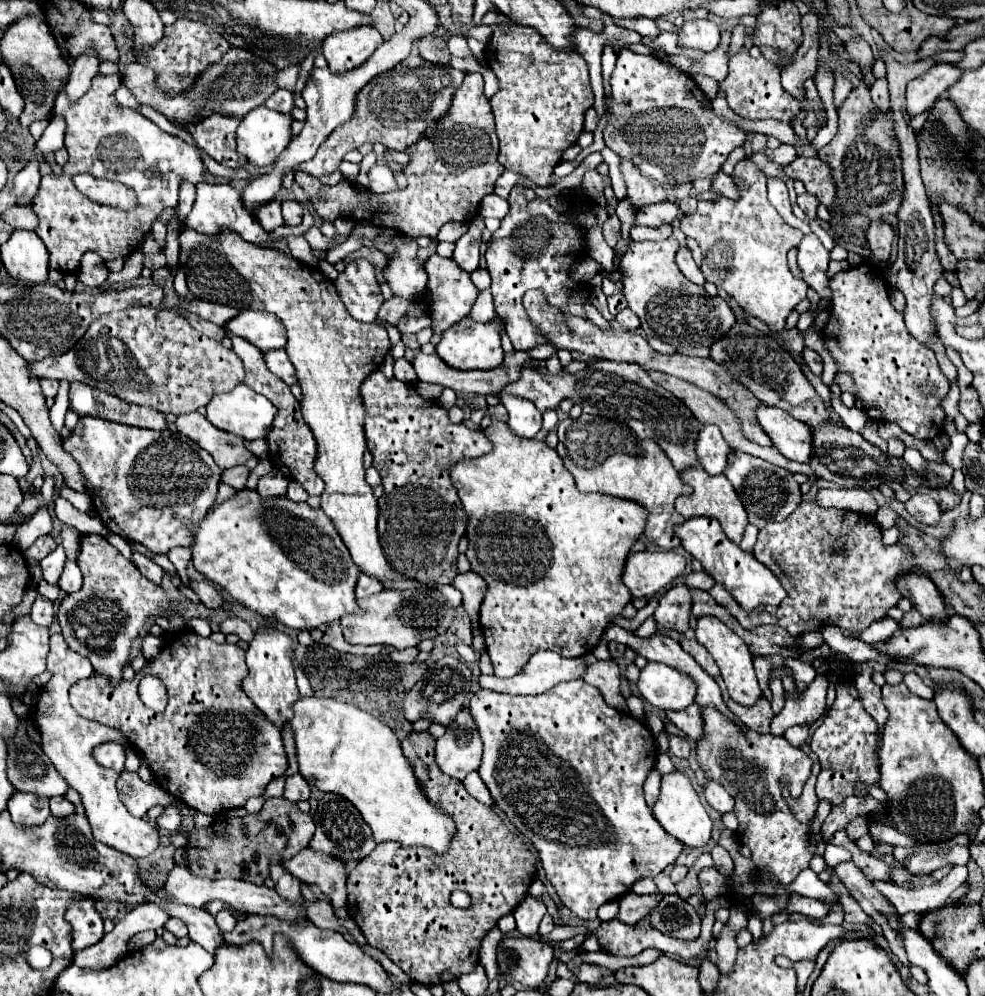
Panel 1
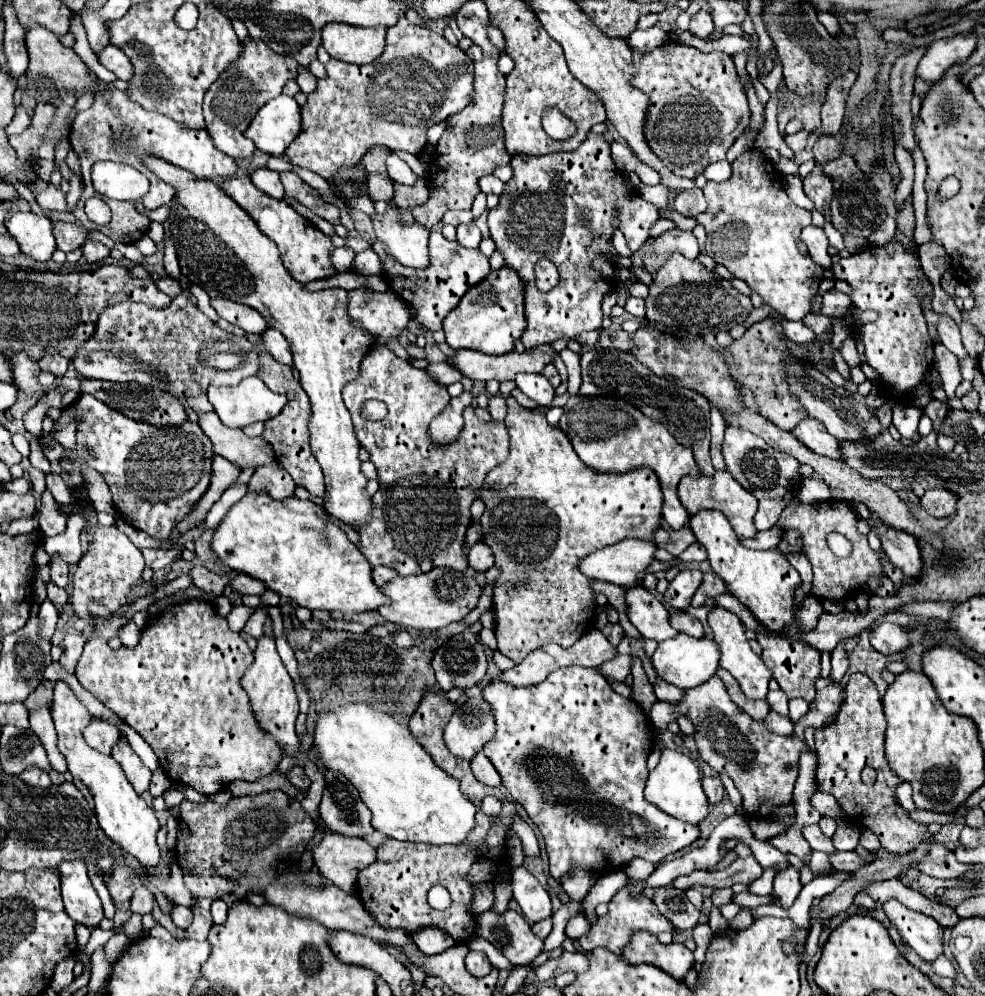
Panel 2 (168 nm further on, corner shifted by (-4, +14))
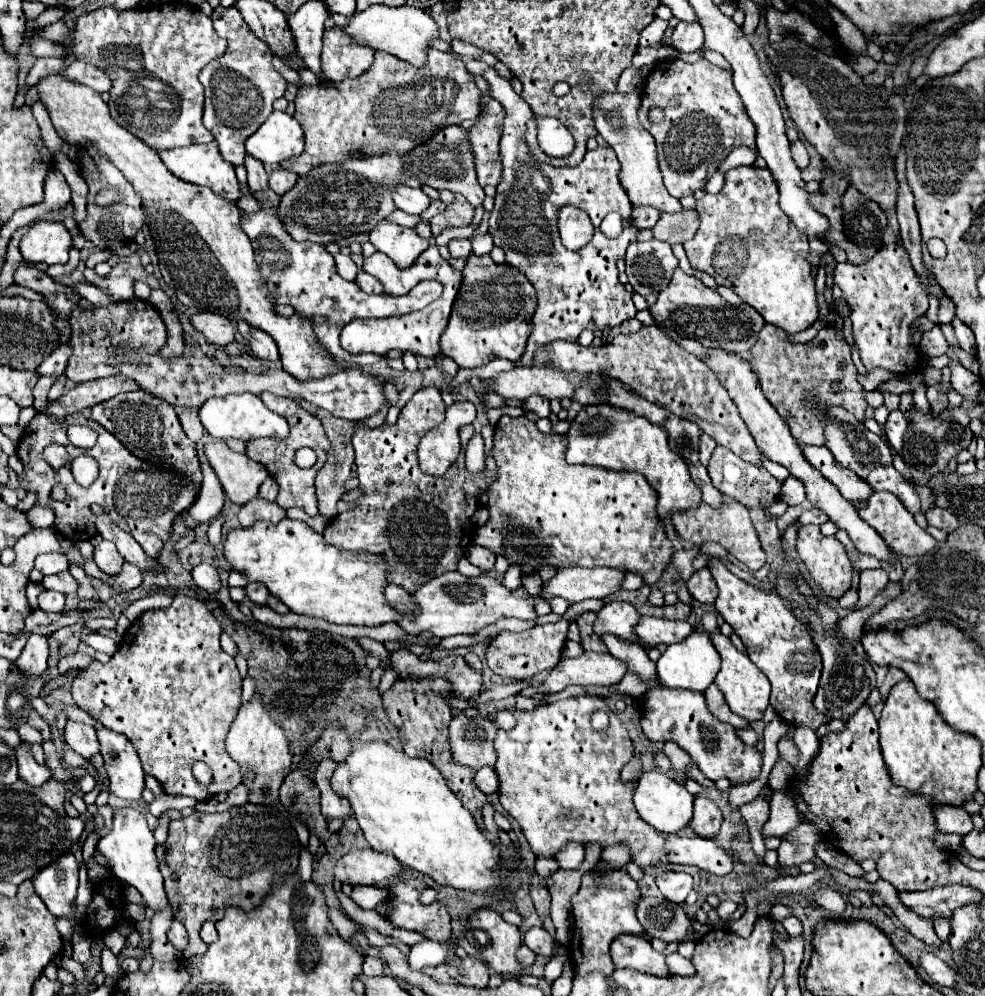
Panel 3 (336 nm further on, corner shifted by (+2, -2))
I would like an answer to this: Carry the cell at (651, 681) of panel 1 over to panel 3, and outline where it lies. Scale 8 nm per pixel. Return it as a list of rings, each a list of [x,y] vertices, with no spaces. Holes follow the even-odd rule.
[[[692,632],[692,636],[688,636],[688,640],[668,646],[662,652],[660,660],[656,662],[656,668],[658,668],[656,674],[658,674],[658,680],[662,686],[676,688],[676,690],[684,688],[684,690],[692,690],[692,692],[704,692],[714,682],[714,676],[720,670],[720,656],[706,634]]]

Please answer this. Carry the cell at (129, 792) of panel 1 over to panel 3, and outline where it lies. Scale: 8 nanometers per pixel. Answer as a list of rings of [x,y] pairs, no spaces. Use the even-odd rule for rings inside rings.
[[[104,726],[98,728],[98,740],[108,772],[108,790],[124,800],[140,800],[144,792],[144,770],[132,744]]]

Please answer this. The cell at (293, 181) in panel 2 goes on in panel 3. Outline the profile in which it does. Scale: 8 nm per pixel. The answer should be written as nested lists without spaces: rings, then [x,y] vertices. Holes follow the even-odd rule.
[[[280,168],[280,170],[276,170],[276,172],[270,174],[270,188],[272,188],[278,196],[284,196],[288,190],[294,188],[296,180],[298,180],[298,176],[296,176],[294,172],[288,172],[288,170]]]

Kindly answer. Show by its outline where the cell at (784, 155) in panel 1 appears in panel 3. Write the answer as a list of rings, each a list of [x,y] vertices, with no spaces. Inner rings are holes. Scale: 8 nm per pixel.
[[[800,140],[792,144],[792,158],[800,170],[804,170],[808,166],[808,152]]]

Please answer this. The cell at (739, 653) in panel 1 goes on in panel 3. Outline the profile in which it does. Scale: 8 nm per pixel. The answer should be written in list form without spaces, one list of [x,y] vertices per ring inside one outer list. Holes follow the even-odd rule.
[[[716,632],[716,634],[712,634],[712,644],[714,644],[714,648],[718,650],[718,654],[722,658],[722,668],[716,674],[714,684],[724,694],[726,704],[730,706],[730,710],[734,714],[738,714],[738,716],[742,716],[742,718],[746,718],[750,722],[762,720],[764,710],[768,706],[768,698],[770,698],[770,682],[768,682],[768,678],[752,664],[752,660],[748,660],[748,656],[744,656],[742,652],[738,652],[732,646],[732,642],[730,642],[728,636]]]

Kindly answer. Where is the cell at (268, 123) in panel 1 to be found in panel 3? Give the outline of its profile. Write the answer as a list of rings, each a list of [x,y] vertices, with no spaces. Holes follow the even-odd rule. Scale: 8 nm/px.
[[[274,110],[246,140],[246,152],[264,164],[280,164],[304,150],[304,132],[294,116]]]

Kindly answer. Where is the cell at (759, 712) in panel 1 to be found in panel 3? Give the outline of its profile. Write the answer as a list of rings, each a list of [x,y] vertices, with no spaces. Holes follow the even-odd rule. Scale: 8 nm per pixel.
[[[716,684],[708,686],[706,692],[704,692],[704,696],[706,696],[706,702],[708,702],[710,712],[712,712],[718,720],[722,720],[722,722],[726,722],[726,724],[732,724],[734,728],[750,728],[750,722],[748,722],[748,720],[744,720],[744,718],[740,718],[740,716],[736,716],[736,714],[730,712],[730,708],[728,708],[722,692],[716,688]]]

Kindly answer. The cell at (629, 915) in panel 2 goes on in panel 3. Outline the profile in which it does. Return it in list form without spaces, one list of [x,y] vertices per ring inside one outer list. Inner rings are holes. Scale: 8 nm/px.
[[[600,860],[596,870],[582,876],[582,886],[578,894],[572,896],[572,918],[574,918],[574,930],[570,940],[570,958],[576,966],[578,974],[588,974],[592,970],[600,970],[604,974],[614,970],[614,962],[610,958],[610,944],[614,938],[622,934],[634,934],[634,936],[648,936],[648,932],[642,928],[642,924],[636,918],[636,904],[640,900],[638,884],[620,870],[610,870]]]

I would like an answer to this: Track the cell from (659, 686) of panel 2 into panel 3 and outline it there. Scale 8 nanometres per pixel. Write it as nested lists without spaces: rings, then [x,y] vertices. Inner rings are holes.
[[[604,636],[602,640],[608,646],[610,654],[614,658],[622,660],[628,666],[630,672],[634,672],[636,676],[642,676],[644,682],[648,682],[648,680],[652,680],[656,676],[656,664],[648,658],[644,648],[640,648],[638,644],[636,646],[630,644],[620,636]]]

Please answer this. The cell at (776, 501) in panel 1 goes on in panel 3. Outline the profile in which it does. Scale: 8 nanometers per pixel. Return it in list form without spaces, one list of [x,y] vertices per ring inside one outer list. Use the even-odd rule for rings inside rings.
[[[716,446],[712,458],[710,458],[710,464],[708,464],[708,474],[712,478],[712,484],[726,496],[738,500],[740,504],[744,504],[746,508],[750,510],[756,510],[760,514],[766,516],[766,508],[762,502],[774,502],[780,498],[780,488],[782,488],[782,482],[776,480],[772,474],[768,474],[764,468],[760,468],[758,464],[750,464],[746,460],[742,460],[740,456],[736,456],[732,450],[728,448],[722,448],[722,446]]]

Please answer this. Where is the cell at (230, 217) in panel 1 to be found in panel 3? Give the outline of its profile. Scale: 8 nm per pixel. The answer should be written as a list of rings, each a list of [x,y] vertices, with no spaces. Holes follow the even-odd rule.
[[[268,210],[258,212],[244,212],[242,214],[242,230],[250,236],[256,262],[260,272],[268,284],[270,300],[276,304],[292,304],[298,314],[308,316],[314,320],[314,332],[320,344],[340,362],[358,364],[358,366],[372,366],[382,360],[378,354],[350,354],[340,346],[340,332],[342,328],[354,318],[386,318],[392,314],[408,314],[420,310],[434,302],[440,292],[442,284],[436,280],[426,280],[416,284],[408,296],[392,298],[384,294],[366,294],[358,288],[356,282],[348,282],[340,278],[334,266],[334,258],[324,250],[322,244],[314,242],[296,242],[284,228],[280,216],[268,214]]]

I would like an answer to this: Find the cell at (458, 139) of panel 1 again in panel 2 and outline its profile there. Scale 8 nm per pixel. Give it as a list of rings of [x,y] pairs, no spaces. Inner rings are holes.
[[[484,56],[482,62],[476,62],[474,70],[474,100],[458,114],[450,116],[448,126],[438,142],[438,154],[432,160],[430,174],[432,174],[432,190],[430,190],[430,200],[422,206],[414,208],[414,220],[420,222],[426,228],[436,226],[446,210],[470,210],[472,200],[480,192],[478,188],[478,178],[492,174],[496,166],[504,166],[510,162],[510,154],[504,148],[504,128],[502,128],[502,106],[504,106],[504,90],[506,90],[506,78],[498,72],[496,58]]]

